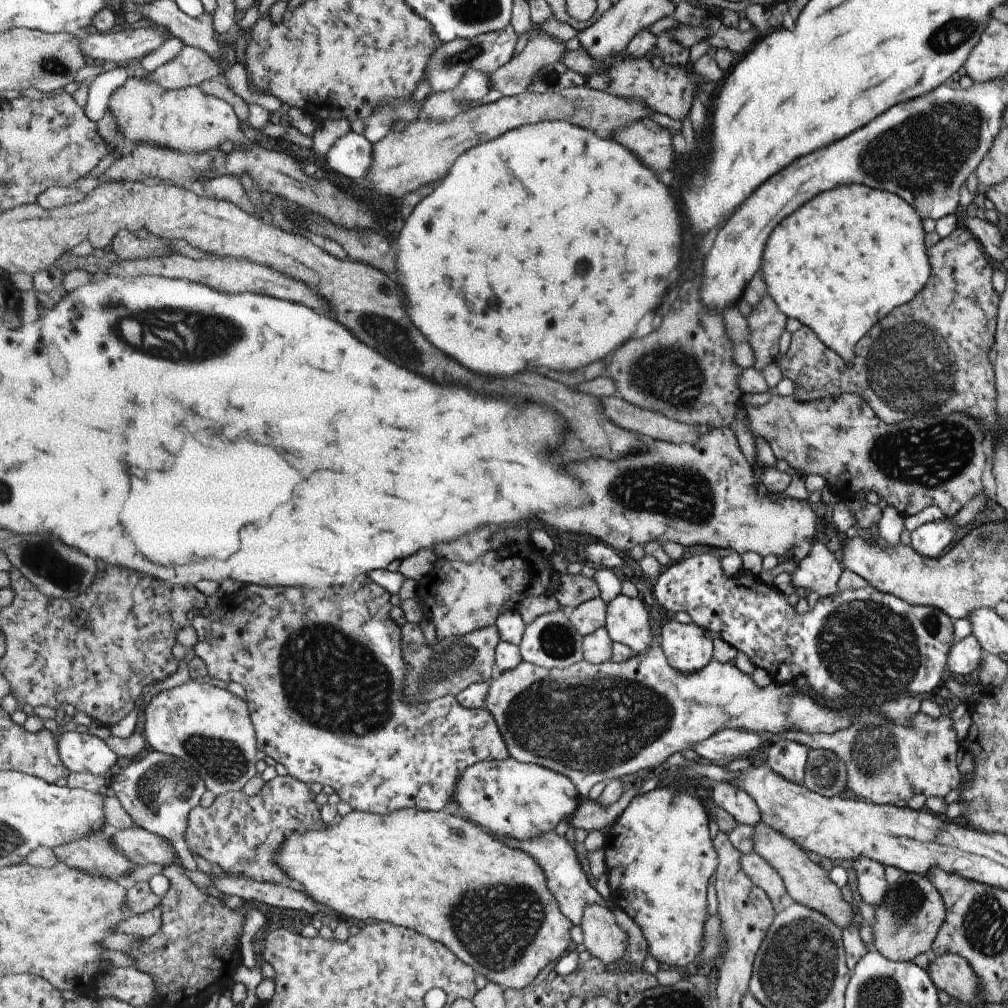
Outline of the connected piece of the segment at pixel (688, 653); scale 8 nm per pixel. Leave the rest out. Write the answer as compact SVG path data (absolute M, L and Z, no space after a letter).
M677 620L665 622L661 628L661 650L669 666L679 672L699 672L713 660L713 638L715 634L705 632L693 622L681 624Z

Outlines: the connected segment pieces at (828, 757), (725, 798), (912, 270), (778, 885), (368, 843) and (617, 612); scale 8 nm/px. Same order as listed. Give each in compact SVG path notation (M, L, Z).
M809 750L803 786L825 798L835 798L847 786L847 766L833 752Z
M725 780L713 782L711 800L715 802L717 808L723 808L729 816L733 816L739 826L761 822L759 820L761 812L757 808L753 796L749 796L745 790L741 790L733 782L725 782Z
M863 184L839 186L821 192L791 216L781 220L769 234L763 250L761 274L771 296L787 318L795 318L807 326L815 336L843 360L853 358L853 348L881 318L889 316L895 308L909 304L927 284L931 264L923 244L921 216L903 198L891 192L867 188Z
M755 852L741 856L741 868L751 878L751 882L755 882L761 890L767 892L769 900L773 902L773 908L779 904L781 896L787 894L781 874L763 856Z
M415 808L409 810L399 810L395 814L389 816L381 816L381 814L369 814L369 812L351 812L345 818L337 818L333 824L327 824L325 830L319 832L307 832L303 834L293 834L285 846L277 852L277 862L283 866L283 870L289 874L289 882L301 890L305 890L307 894L311 894L317 902L321 902L327 908L333 908L335 912L343 914L345 918L357 918L357 920L377 920L377 922L387 922L387 924L395 924L395 926L403 926L415 932L421 932L441 944L445 944L449 950L453 950L465 964L473 966L477 970L477 974L487 976L491 982L501 984L505 990L515 988L515 990L525 990L529 988L529 984L551 964L555 962L571 944L569 940L569 928L571 928L571 920L561 912L559 908L559 900L553 894L553 890L549 888L549 876L543 868L543 864L531 856L529 852L521 850L521 848L513 848L503 840L497 840L493 834L489 834L487 830L483 830L483 826L477 826L475 822L463 818L461 814L451 816L447 810L443 812L421 812Z
M623 594L615 596L607 604L605 618L605 628L613 644L625 644L633 650L633 654L647 652L653 640L647 614L647 606L637 598L629 598Z

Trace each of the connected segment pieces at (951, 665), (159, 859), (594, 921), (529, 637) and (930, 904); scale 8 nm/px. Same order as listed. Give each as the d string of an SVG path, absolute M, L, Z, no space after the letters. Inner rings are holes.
M967 636L963 640L953 642L945 666L953 674L961 674L961 676L963 674L973 674L975 676L981 660L983 660L981 644L977 642L975 636Z
M145 828L117 830L117 834L111 836L111 842L135 866L147 866L147 864L169 866L173 862L183 864L175 848L169 844L169 840Z
M589 906L579 926L583 932L583 946L591 954L591 958L609 964L609 962L619 962L625 956L625 950L629 946L629 936L617 924L609 908Z
M561 610L539 616L533 624L529 624L525 630L523 642L519 646L521 646L525 662L537 664L537 666L549 668L549 670L553 670L553 668L565 670L565 668L581 662L581 658L583 658L583 636L577 634L575 626Z
M901 874L895 884L889 884L885 902L875 910L873 950L893 962L911 962L917 954L931 950L931 944L945 920L945 902L937 888L921 874Z

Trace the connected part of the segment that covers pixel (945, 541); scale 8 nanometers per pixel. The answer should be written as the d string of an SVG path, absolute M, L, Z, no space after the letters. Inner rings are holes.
M933 522L933 524L923 524L919 528L915 528L909 536L911 536L911 548L925 556L925 558L939 558L939 552L945 550L949 546L949 542L955 536L955 526L941 522Z

